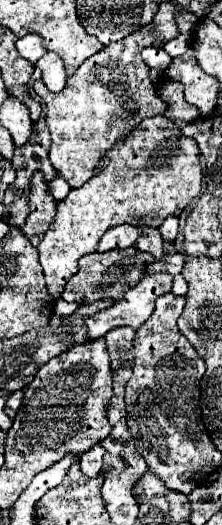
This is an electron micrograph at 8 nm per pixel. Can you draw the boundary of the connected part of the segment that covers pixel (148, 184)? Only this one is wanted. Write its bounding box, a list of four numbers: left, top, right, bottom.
[36,115,204,299]

